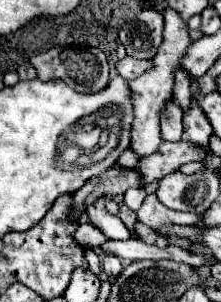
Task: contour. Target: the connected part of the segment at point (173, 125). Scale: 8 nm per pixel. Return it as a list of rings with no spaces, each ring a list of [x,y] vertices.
[[[169,99],[165,103],[165,111],[161,111],[161,115],[159,115],[163,141],[179,141],[181,139],[181,133],[183,133],[181,117],[183,117],[181,107],[175,105],[175,99]]]

